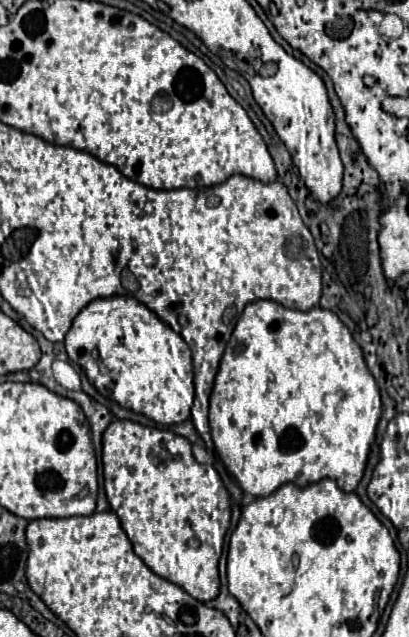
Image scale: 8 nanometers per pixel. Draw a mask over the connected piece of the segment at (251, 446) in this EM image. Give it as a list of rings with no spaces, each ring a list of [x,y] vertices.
[[[266,299],[246,305],[220,359],[210,395],[214,449],[244,493],[266,497],[282,483],[308,487],[318,479],[334,479],[342,491],[354,491],[376,441],[380,415],[380,391],[366,367],[362,349],[332,311],[314,307],[302,313]]]

